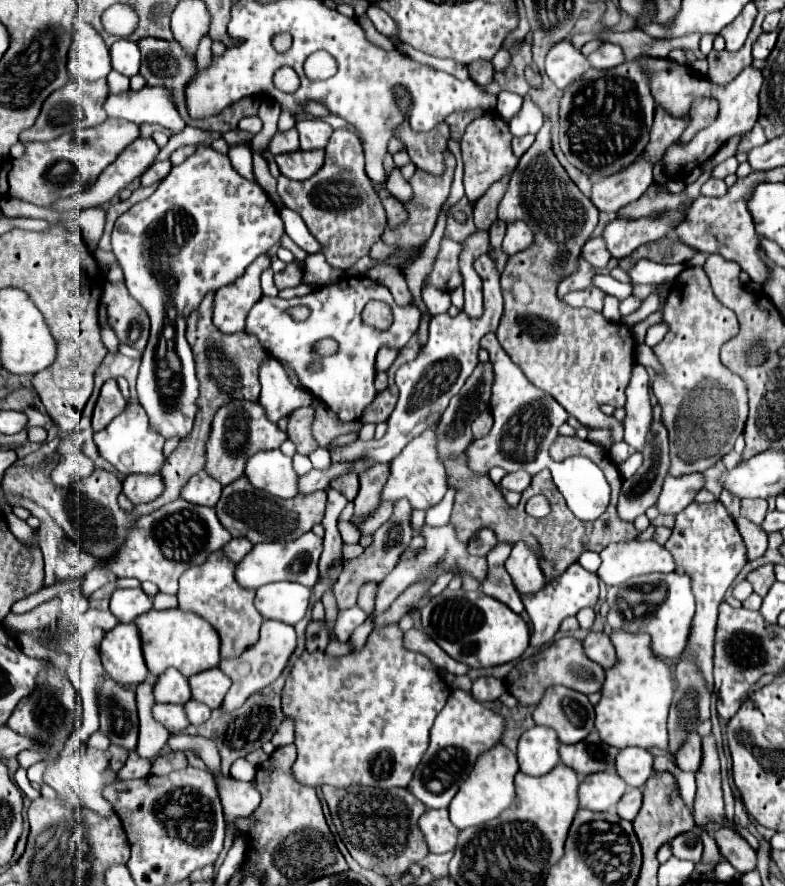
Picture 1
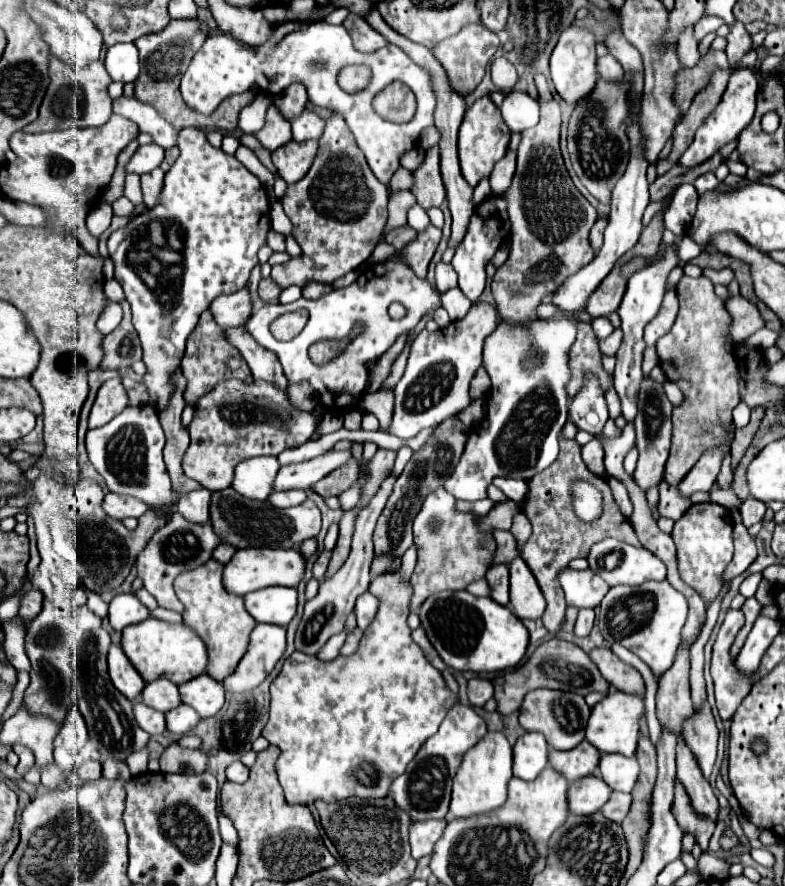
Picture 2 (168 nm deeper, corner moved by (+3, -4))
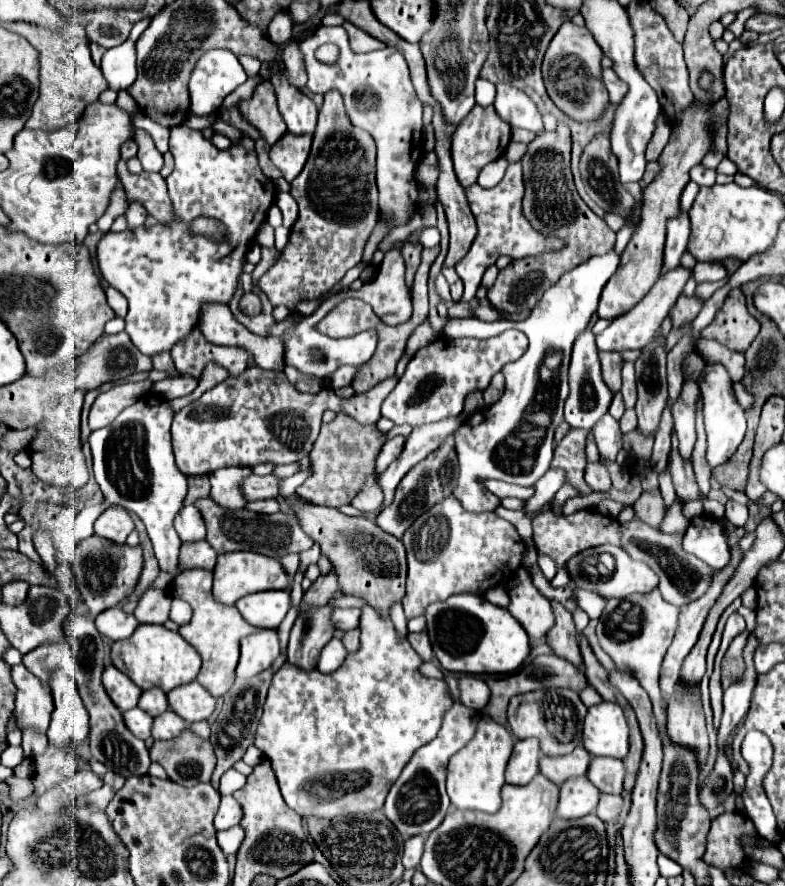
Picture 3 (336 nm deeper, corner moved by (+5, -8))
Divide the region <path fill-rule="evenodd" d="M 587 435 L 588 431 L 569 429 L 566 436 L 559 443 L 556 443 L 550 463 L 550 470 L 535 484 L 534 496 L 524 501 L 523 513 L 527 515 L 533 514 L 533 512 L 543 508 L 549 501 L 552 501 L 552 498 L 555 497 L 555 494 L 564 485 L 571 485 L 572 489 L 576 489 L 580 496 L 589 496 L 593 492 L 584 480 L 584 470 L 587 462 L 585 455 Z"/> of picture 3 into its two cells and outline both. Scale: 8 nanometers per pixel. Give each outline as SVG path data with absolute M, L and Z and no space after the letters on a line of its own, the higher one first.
M569 429L566 436L556 443L550 463L550 469L564 471L564 485L571 485L580 496L589 496L593 492L584 480L587 435L588 431Z
M550 469L544 476L535 484L534 496L524 501L523 513L533 514L538 509L547 505L555 494L564 486L564 471L561 469Z

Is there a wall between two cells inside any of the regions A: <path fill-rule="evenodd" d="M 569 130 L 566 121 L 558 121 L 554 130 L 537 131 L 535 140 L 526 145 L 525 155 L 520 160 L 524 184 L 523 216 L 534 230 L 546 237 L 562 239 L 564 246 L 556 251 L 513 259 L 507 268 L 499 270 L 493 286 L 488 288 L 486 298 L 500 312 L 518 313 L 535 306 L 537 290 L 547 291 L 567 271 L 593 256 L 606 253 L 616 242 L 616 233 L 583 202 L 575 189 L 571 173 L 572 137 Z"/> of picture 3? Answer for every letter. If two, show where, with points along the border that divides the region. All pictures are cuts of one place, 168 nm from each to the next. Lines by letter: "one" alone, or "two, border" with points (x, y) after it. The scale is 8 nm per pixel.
A: one

